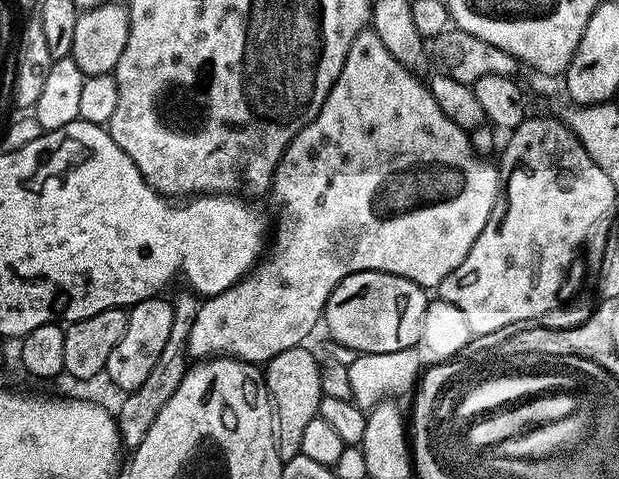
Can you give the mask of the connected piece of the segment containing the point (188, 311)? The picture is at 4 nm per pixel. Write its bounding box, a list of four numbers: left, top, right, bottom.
[115,291,200,451]

